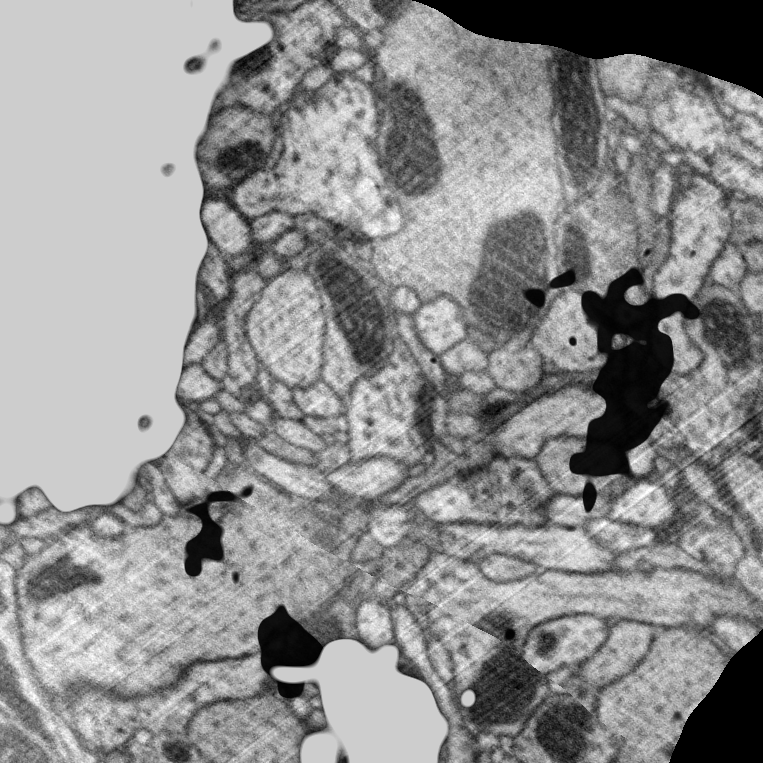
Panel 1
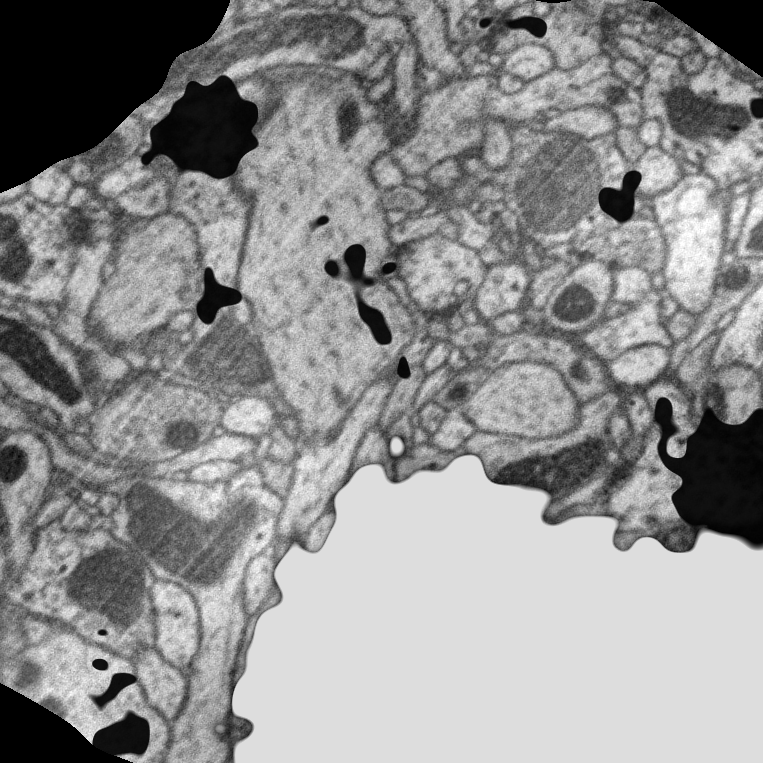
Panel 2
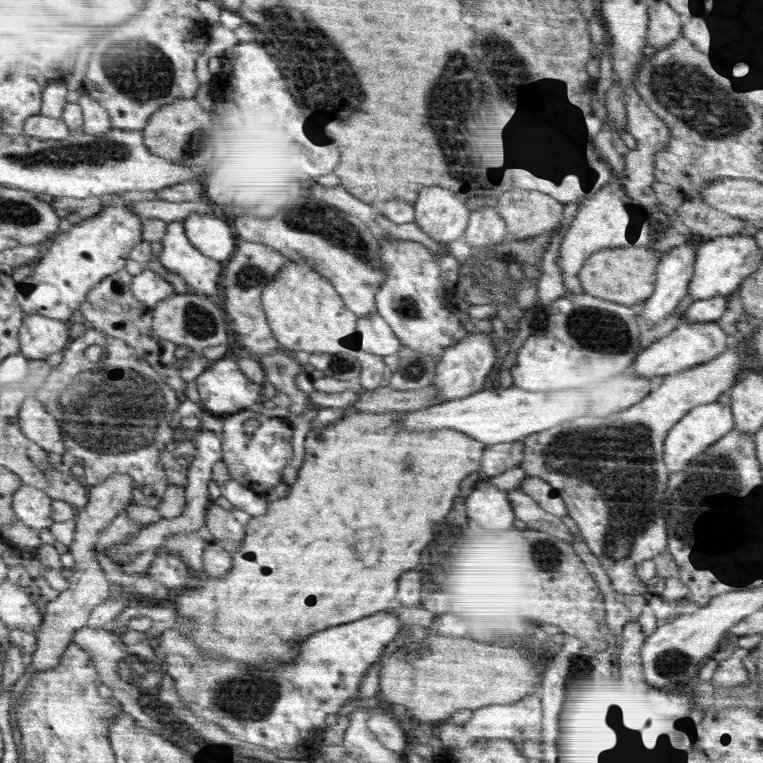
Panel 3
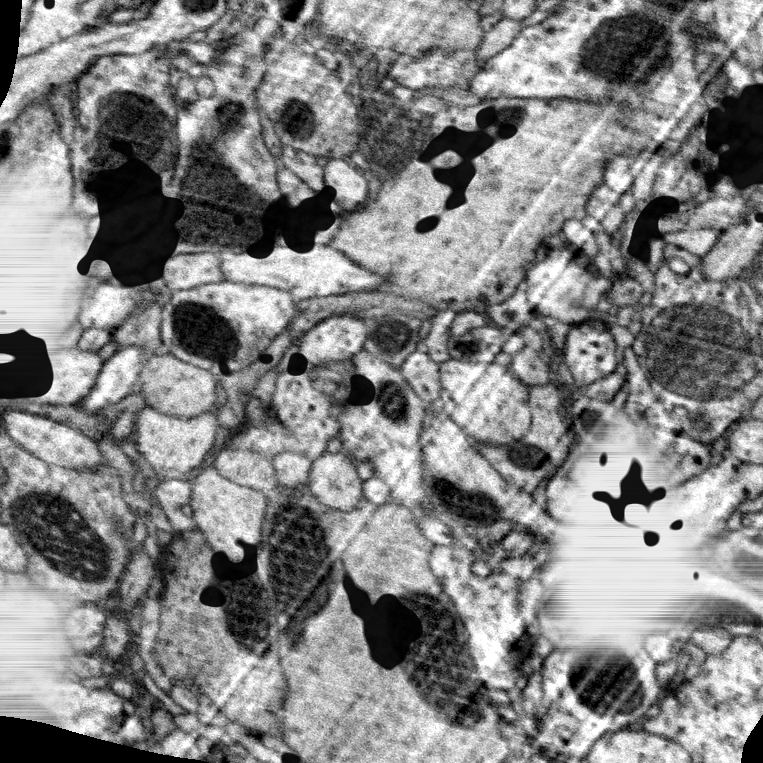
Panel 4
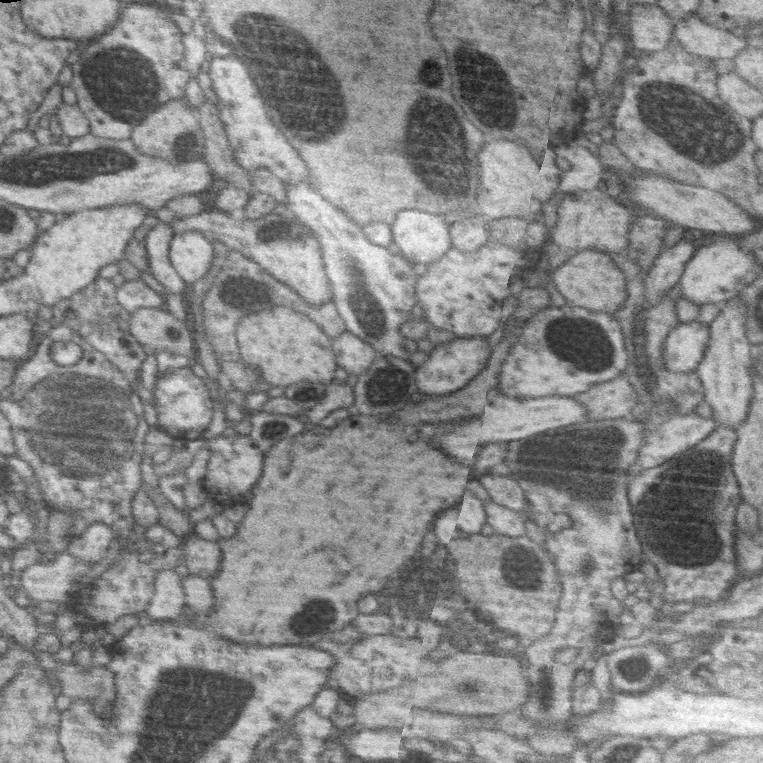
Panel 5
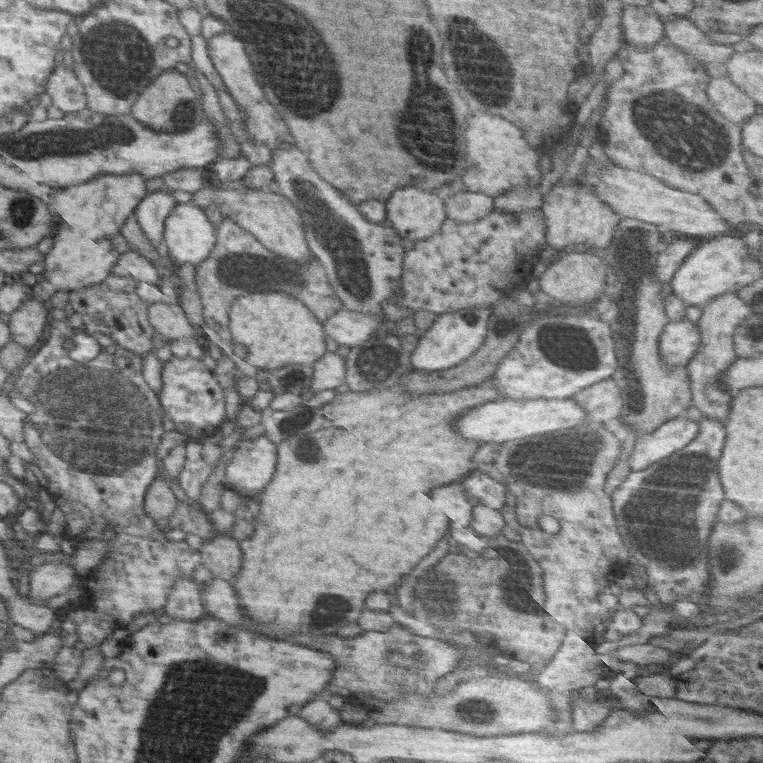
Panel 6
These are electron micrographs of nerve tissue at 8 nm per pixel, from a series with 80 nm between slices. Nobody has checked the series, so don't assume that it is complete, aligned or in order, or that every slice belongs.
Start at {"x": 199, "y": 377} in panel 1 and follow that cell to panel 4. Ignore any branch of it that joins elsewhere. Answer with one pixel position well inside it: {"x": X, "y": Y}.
{"x": 589, "y": 351}

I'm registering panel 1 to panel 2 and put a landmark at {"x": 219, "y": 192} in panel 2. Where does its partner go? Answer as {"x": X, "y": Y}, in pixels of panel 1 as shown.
{"x": 163, "y": 692}

